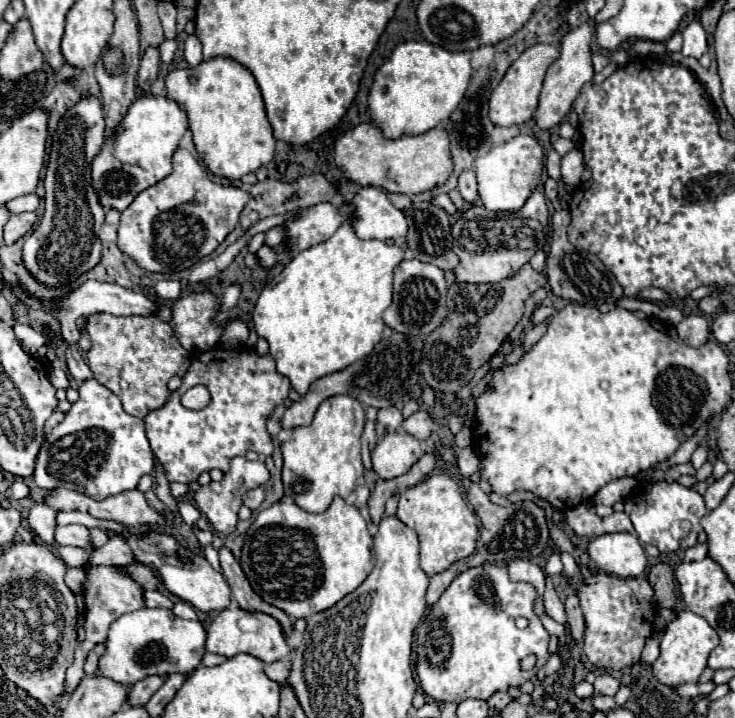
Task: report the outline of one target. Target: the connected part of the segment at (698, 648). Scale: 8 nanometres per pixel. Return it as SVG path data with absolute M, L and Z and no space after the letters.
M677 608L675 618L665 626L661 632L661 644L659 644L659 656L651 664L653 676L667 684L667 686L679 686L687 682L697 682L701 672L707 668L709 652L719 644L717 632L707 624L705 618L693 614L687 608Z

